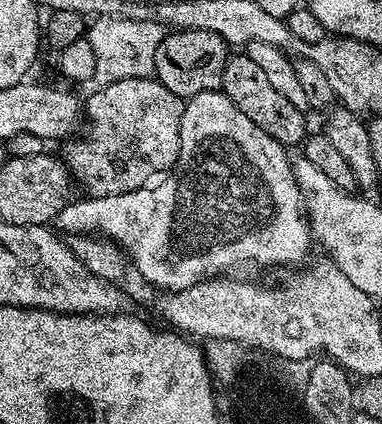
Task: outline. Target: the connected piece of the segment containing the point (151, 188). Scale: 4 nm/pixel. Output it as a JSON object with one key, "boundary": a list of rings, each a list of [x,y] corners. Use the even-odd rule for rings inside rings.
{"boundary":[[[223,90],[203,92],[197,96],[187,97],[184,113],[180,119],[180,153],[178,154],[178,162],[171,172],[145,187],[130,190],[126,194],[93,196],[83,198],[84,200],[73,198],[56,215],[54,224],[61,233],[99,234],[112,240],[113,243],[119,244],[120,251],[136,268],[139,279],[146,281],[156,290],[177,292],[197,284],[199,280],[223,277],[225,274],[231,273],[228,272],[231,268],[240,268],[243,264],[257,264],[260,268],[280,268],[283,264],[300,266],[309,259],[308,251],[311,250],[312,246],[314,248],[314,237],[306,215],[306,197],[294,178],[292,160],[290,155],[288,156],[288,152],[289,149],[285,145],[279,144],[274,138],[270,138],[270,134],[266,134],[266,130],[254,126],[254,122],[250,122],[250,118],[246,118],[246,114],[242,114],[242,110],[238,110],[238,106],[234,106],[234,102]]]}

